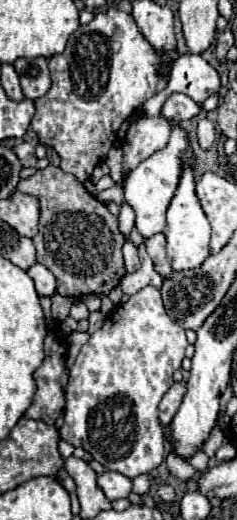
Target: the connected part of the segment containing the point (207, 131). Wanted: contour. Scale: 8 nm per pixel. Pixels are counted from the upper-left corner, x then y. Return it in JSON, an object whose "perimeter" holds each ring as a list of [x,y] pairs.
{"perimeter":[[[203,119],[197,127],[197,137],[199,137],[199,145],[203,149],[209,149],[215,143],[215,125],[209,119]]]}

